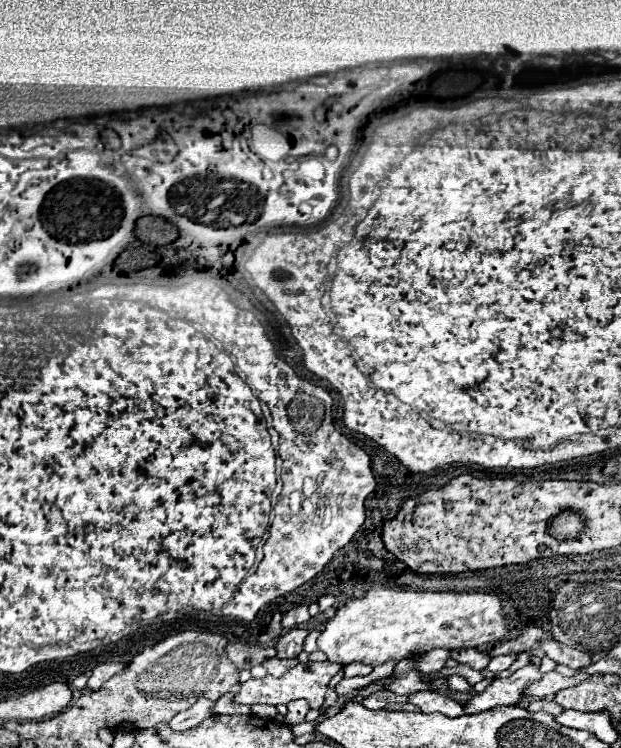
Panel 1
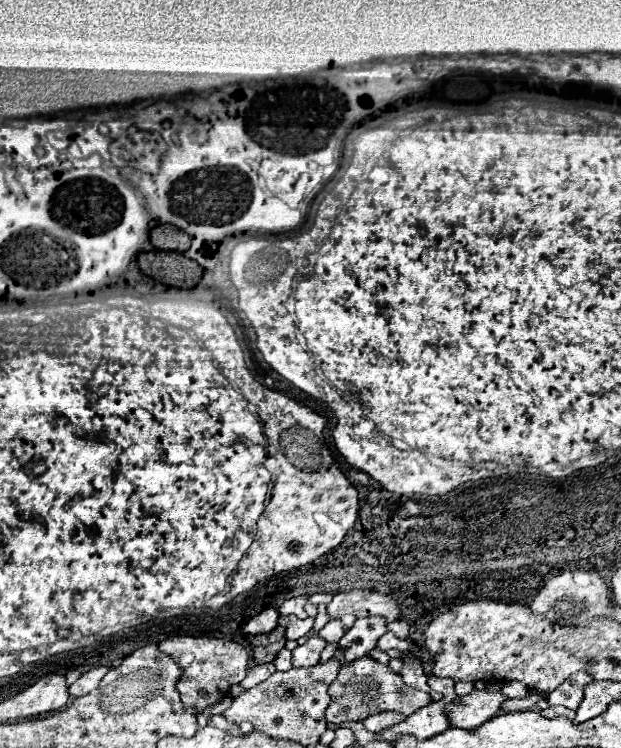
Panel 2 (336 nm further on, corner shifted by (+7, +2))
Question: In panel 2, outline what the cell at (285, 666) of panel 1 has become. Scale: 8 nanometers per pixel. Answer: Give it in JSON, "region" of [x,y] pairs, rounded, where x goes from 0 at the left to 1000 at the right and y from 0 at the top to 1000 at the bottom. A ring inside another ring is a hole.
{"region":[[[435,885],[435,888],[422,888],[422,890],[406,890],[406,893],[399,893],[399,901],[396,901],[396,906],[386,912],[386,917],[390,920],[406,920],[409,914],[419,914],[422,909],[428,909],[435,901],[441,901],[444,898],[444,893],[441,893],[441,888]]]}

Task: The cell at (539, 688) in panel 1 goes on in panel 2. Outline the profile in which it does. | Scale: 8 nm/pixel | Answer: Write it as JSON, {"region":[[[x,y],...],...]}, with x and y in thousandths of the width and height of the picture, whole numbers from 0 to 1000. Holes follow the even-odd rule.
{"region":[[[760,922],[754,930],[744,933],[741,944],[721,944],[721,960],[731,973],[763,976],[792,957],[808,952],[808,939],[815,930],[805,922]]]}

